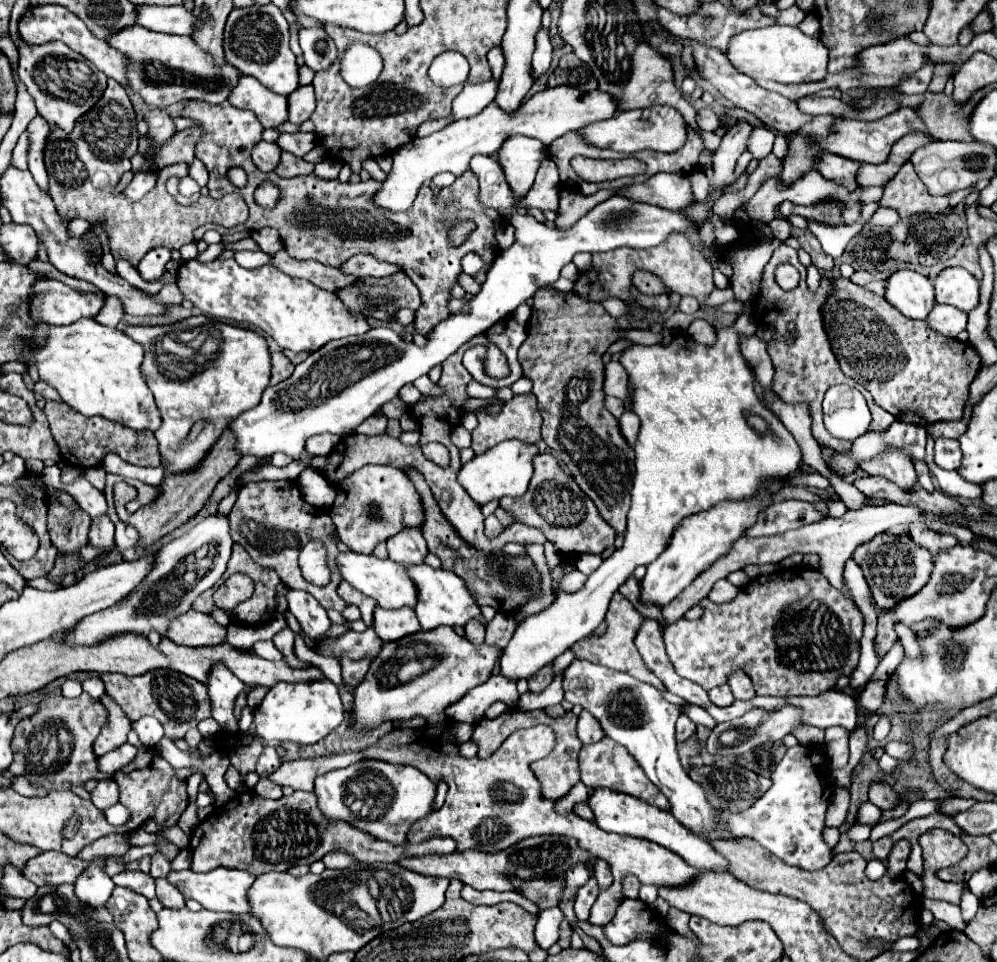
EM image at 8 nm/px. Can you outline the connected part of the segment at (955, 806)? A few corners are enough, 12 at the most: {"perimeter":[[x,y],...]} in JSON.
{"perimeter":[[941,798],[939,812],[957,814],[973,806],[975,800]]}

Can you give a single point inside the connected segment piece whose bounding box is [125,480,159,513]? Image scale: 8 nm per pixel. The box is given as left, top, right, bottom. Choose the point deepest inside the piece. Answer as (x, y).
(145, 493)

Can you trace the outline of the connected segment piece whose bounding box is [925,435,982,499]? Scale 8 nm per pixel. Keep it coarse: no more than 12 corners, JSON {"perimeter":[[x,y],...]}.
{"perimeter":[[927,435],[925,462],[941,490],[965,499],[981,498],[981,486],[956,470],[933,462],[934,439]]}

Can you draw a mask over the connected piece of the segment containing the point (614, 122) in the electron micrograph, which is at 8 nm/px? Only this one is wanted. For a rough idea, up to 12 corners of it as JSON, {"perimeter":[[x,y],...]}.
{"perimeter":[[671,106],[619,112],[579,130],[617,152],[677,152],[687,122]]}

